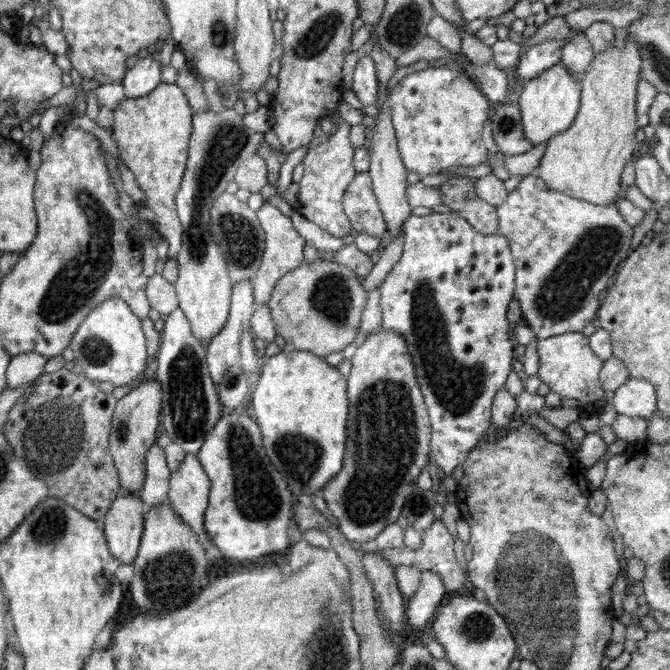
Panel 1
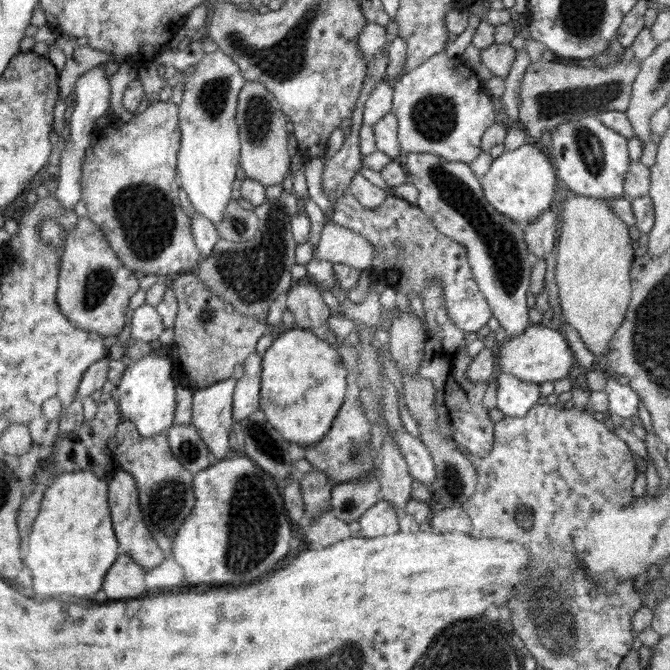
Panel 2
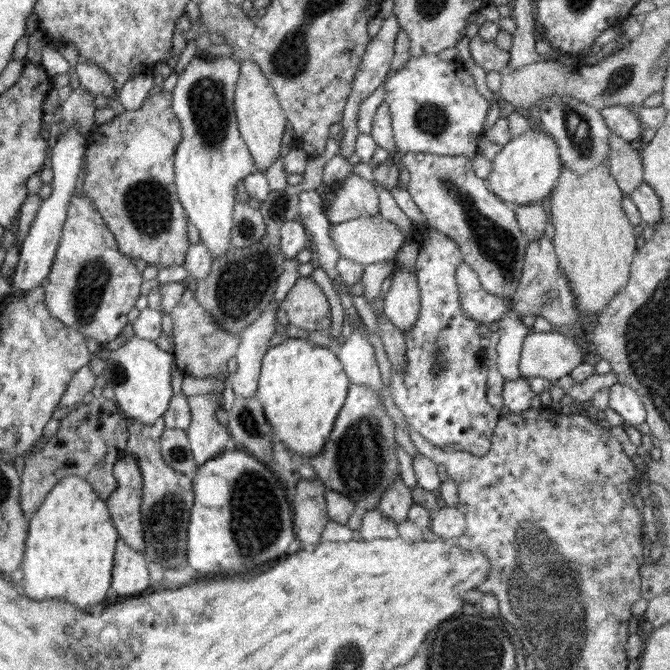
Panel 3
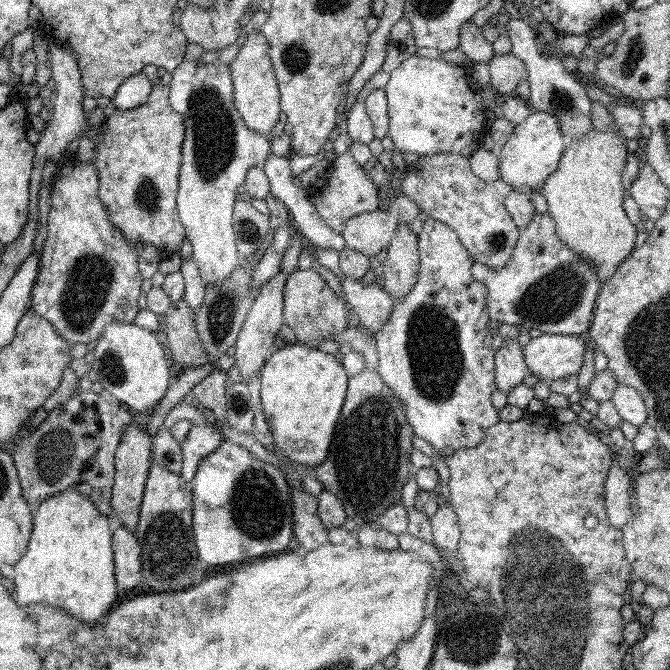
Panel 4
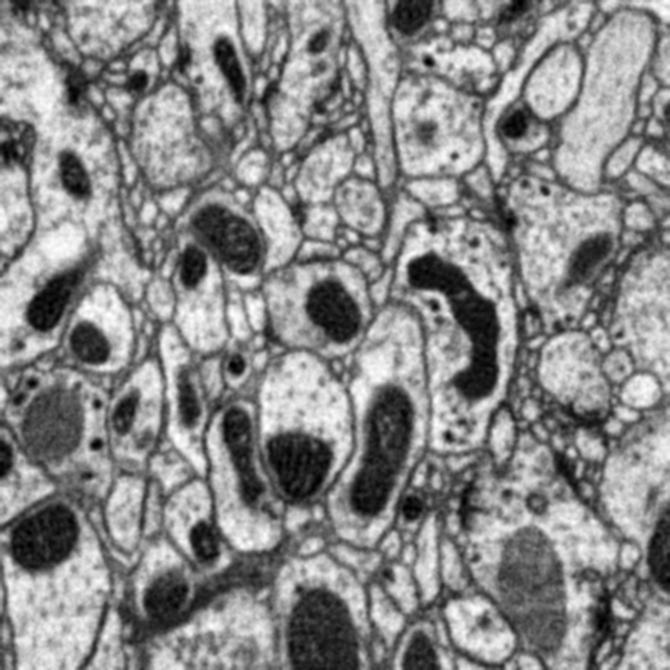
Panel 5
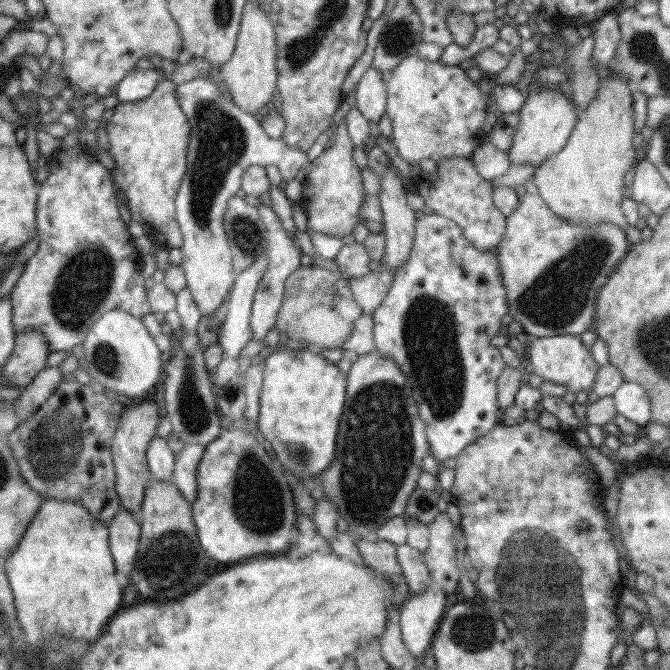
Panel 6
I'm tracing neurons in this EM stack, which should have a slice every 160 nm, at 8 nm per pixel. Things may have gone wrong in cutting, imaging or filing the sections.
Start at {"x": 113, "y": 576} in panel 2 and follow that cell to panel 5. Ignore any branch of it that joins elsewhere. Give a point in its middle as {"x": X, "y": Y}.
{"x": 123, "y": 510}

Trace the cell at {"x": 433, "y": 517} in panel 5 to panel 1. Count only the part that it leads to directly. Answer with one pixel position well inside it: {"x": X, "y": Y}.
{"x": 427, "y": 602}

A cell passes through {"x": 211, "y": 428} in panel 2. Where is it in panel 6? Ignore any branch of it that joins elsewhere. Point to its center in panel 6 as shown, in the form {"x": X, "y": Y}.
{"x": 185, "y": 478}

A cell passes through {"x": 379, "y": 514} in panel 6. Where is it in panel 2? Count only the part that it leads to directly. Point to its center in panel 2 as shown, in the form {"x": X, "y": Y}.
{"x": 345, "y": 454}

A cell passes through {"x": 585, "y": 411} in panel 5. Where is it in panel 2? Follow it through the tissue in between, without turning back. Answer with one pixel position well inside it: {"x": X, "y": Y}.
{"x": 542, "y": 354}

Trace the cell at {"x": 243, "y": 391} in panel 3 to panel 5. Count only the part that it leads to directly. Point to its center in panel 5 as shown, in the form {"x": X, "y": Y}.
{"x": 283, "y": 235}

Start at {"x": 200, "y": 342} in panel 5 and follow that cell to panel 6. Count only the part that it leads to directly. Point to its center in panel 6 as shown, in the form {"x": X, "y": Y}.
{"x": 223, "y": 142}

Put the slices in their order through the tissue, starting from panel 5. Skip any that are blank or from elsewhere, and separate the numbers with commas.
5, 1, 6, 4, 3, 2

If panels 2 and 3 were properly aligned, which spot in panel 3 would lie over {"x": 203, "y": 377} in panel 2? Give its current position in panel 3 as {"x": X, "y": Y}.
{"x": 203, "y": 377}

